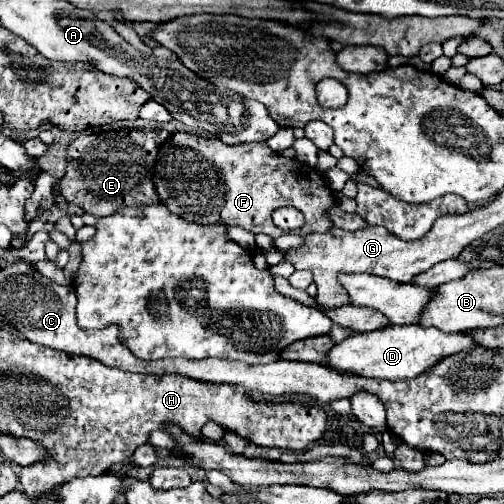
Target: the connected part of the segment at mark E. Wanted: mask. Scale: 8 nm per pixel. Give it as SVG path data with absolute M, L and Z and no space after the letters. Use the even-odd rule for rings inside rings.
M121 128L109 132L89 132L73 140L67 148L67 170L61 180L61 194L97 218L117 212L123 206L159 204L155 192L155 162L161 146L171 140L167 130Z

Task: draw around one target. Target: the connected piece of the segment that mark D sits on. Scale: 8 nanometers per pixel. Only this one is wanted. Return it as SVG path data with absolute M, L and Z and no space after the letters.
M415 324L411 326L385 326L381 330L355 334L339 344L335 344L329 350L327 366L341 370L341 372L355 372L361 376L371 378L387 378L387 380L407 380L415 378L421 372L427 372L435 364L439 364L443 358L467 352L471 348L477 348L479 342L475 342L473 334L467 332L453 332L445 334L437 328L419 328Z

